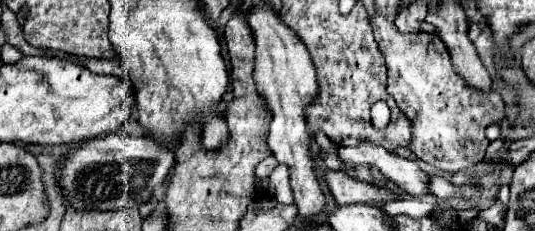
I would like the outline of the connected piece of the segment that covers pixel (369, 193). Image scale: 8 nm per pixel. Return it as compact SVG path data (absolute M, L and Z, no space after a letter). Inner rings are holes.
M326 171L324 179L326 179L326 185L328 185L332 197L336 199L336 203L346 203L346 201L382 201L382 203L386 203L386 201L398 199L388 189L356 181L352 177L348 177L344 171Z

